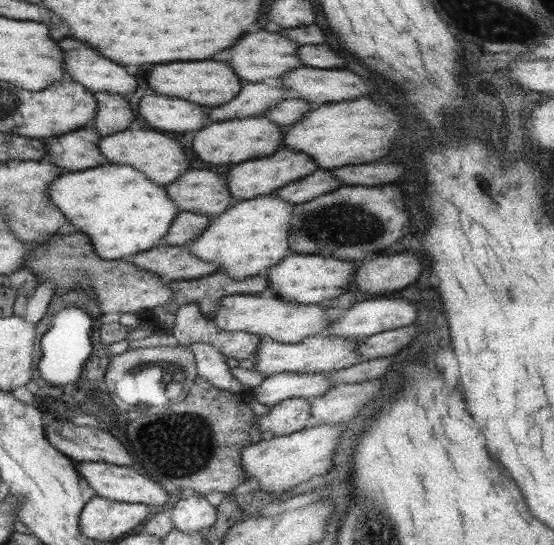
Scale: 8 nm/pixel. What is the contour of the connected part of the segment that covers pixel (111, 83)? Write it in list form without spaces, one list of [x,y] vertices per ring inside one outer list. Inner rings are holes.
[[[61,39],[57,47],[63,51],[63,69],[71,80],[93,92],[131,94],[135,89],[133,75],[127,75],[121,65],[99,57],[93,49],[75,39]]]

